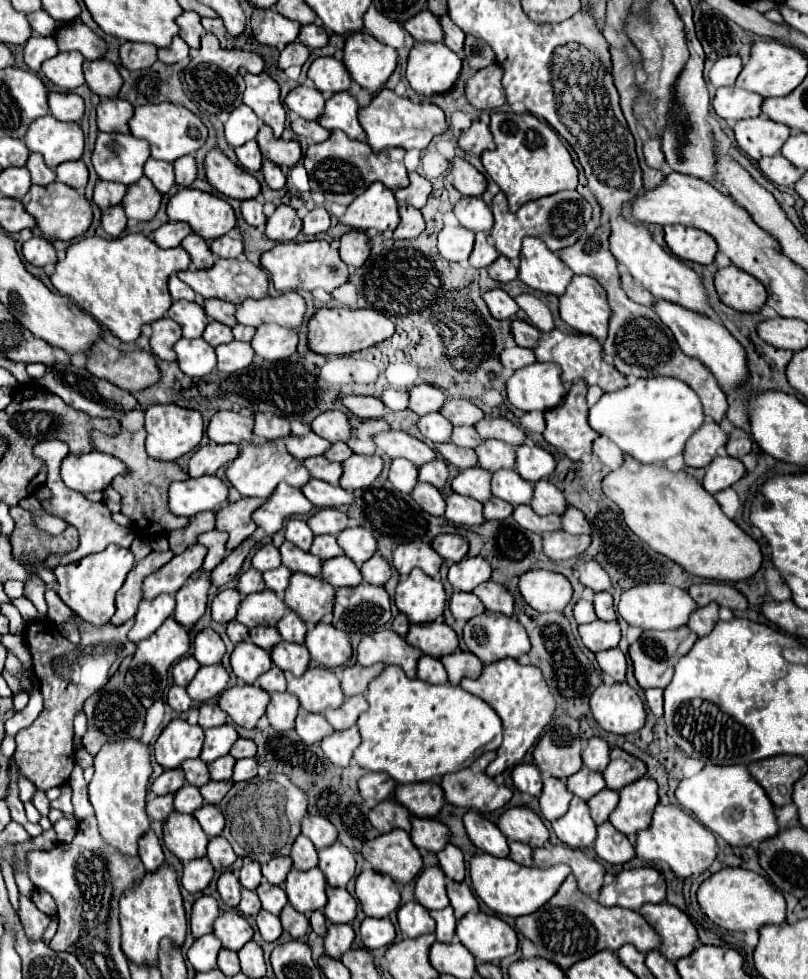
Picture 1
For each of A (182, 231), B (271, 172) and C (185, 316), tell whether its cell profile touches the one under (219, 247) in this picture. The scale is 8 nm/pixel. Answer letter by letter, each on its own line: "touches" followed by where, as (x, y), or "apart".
A: apart
B: apart
C: apart

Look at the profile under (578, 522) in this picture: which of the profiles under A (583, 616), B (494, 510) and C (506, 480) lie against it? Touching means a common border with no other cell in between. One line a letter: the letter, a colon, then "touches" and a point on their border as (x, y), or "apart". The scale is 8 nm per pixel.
A: apart
B: apart
C: apart

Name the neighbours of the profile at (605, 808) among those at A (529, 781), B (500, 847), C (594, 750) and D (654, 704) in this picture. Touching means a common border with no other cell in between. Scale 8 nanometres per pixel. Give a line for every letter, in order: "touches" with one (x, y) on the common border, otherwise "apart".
A: apart
B: apart
C: apart
D: apart

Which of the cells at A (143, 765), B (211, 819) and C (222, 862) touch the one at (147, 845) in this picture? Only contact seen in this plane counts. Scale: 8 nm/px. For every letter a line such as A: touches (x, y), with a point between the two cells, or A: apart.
A: touches (139, 840)
B: apart
C: apart

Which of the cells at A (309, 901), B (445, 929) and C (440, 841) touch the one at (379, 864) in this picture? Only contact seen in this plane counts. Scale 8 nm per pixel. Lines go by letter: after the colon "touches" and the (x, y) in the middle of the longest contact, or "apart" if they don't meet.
A: apart
B: apart
C: touches (414, 844)

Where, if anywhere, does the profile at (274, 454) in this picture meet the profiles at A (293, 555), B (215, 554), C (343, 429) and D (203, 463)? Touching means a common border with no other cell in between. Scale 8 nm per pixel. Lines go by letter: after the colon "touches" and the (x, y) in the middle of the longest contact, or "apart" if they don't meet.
A: apart
B: apart
C: apart
D: touches (235, 457)

